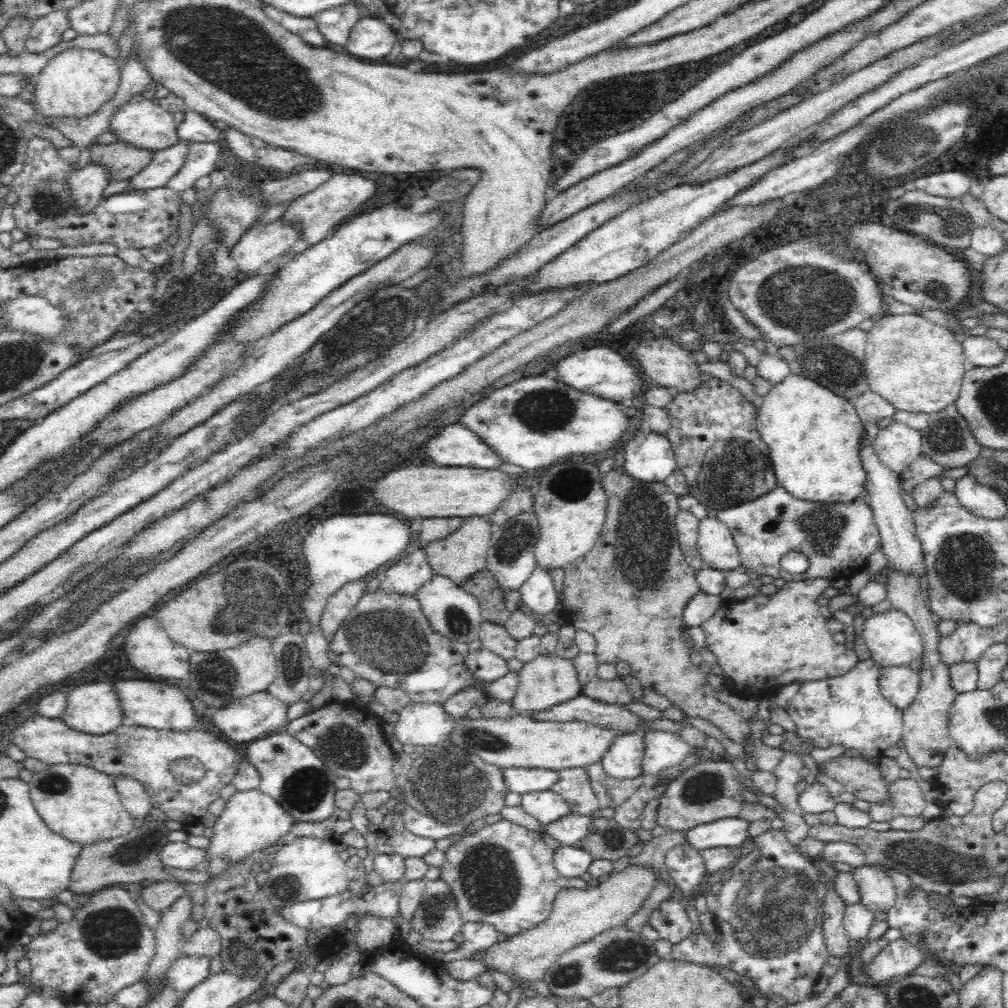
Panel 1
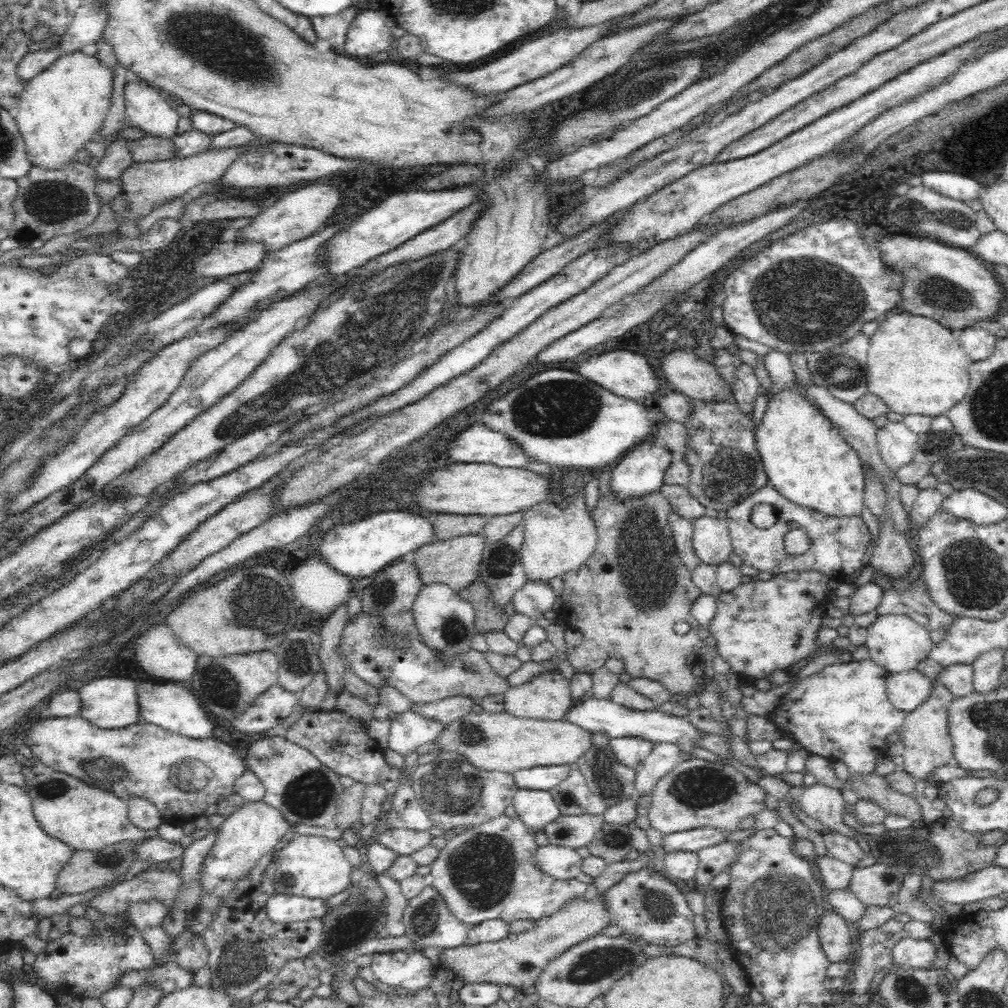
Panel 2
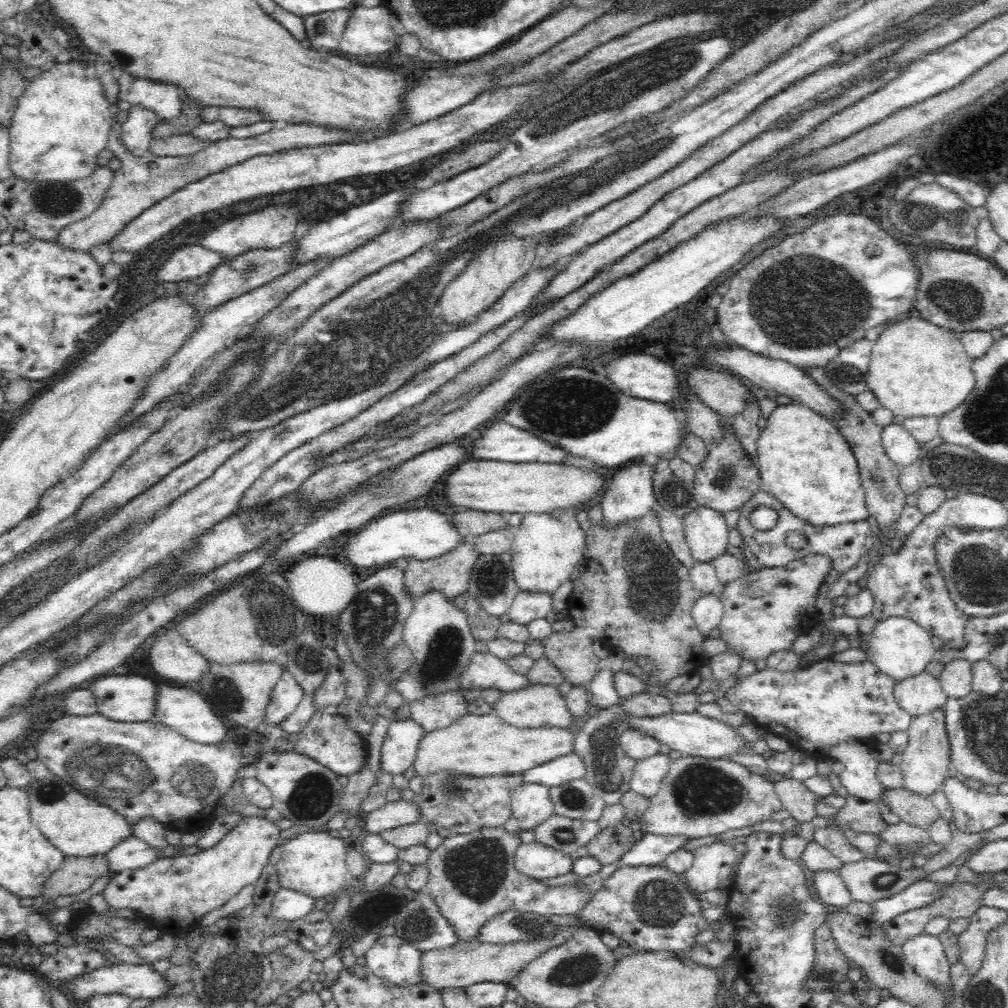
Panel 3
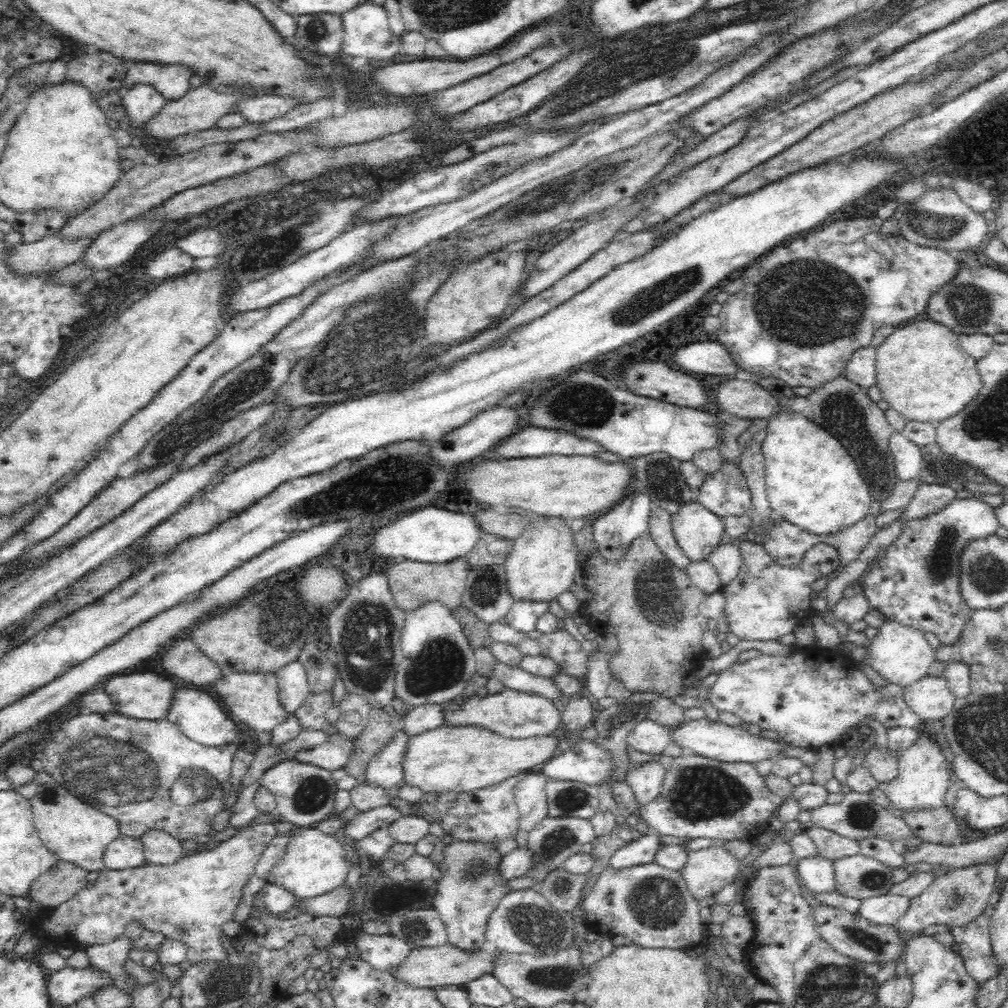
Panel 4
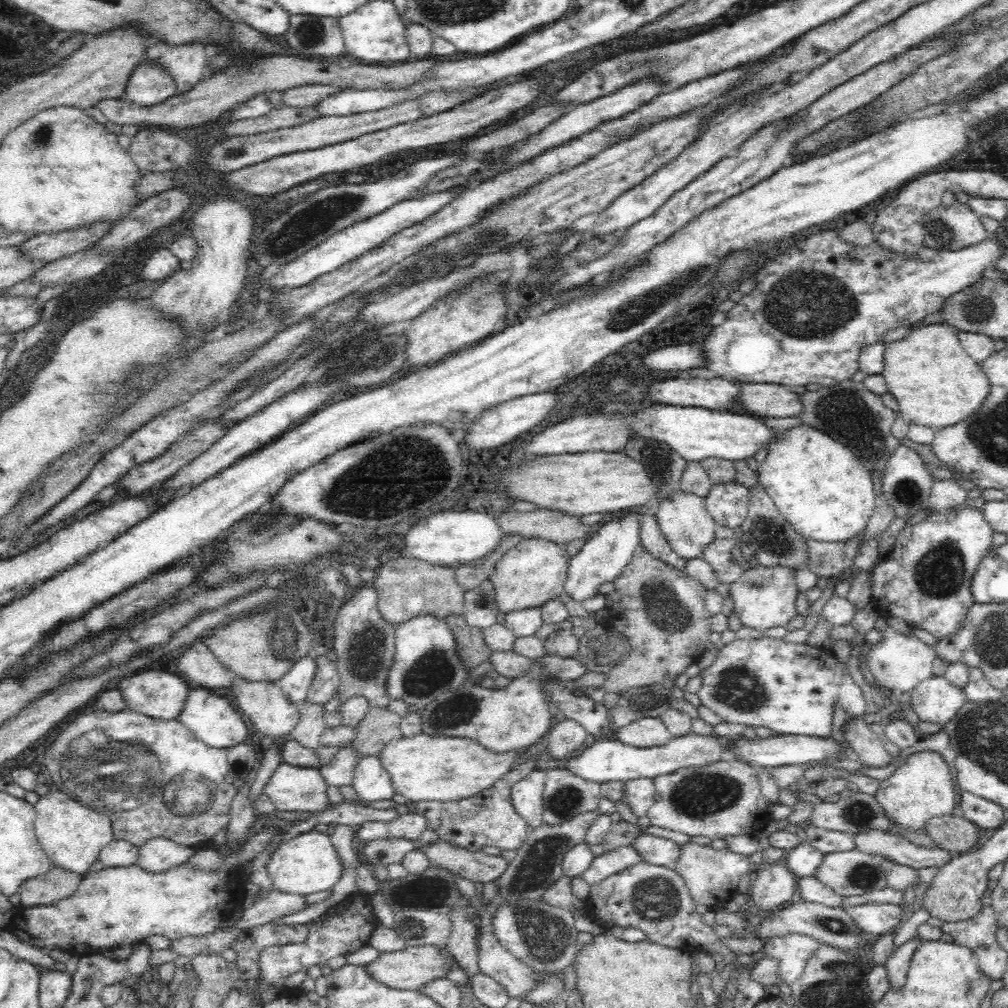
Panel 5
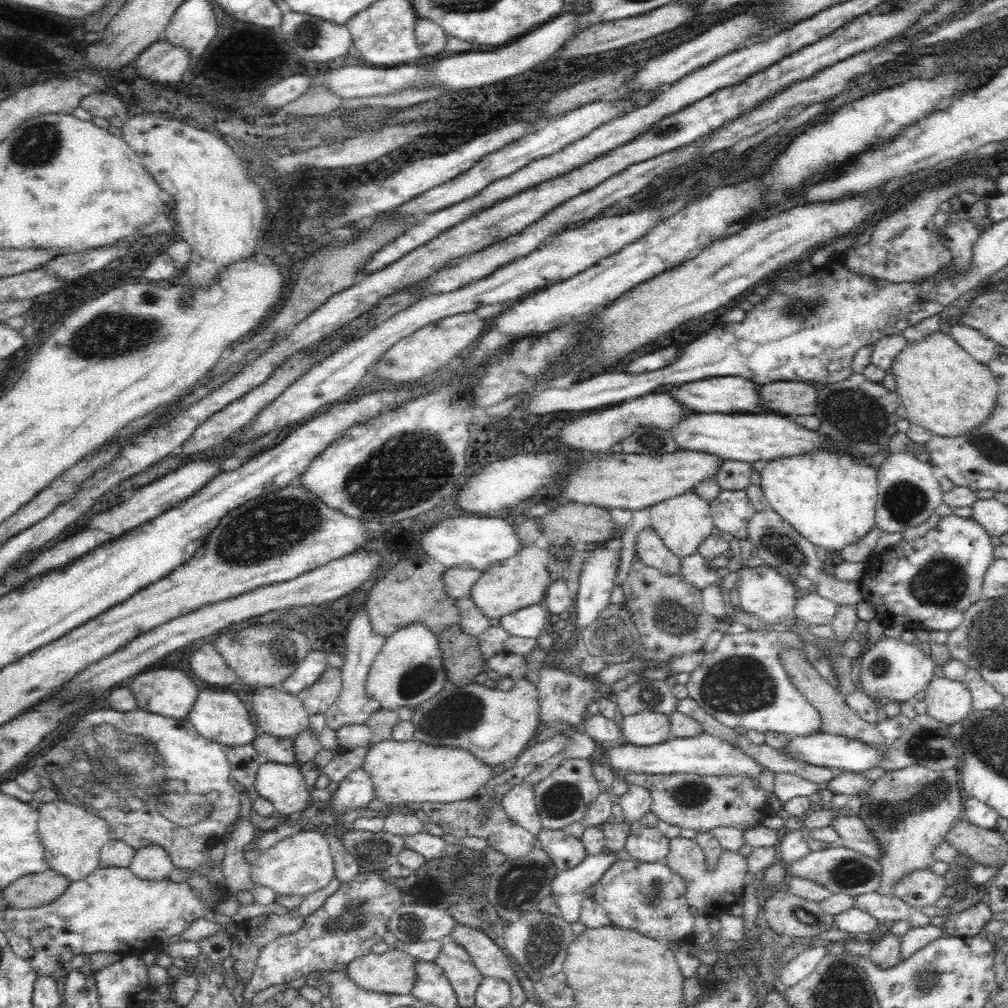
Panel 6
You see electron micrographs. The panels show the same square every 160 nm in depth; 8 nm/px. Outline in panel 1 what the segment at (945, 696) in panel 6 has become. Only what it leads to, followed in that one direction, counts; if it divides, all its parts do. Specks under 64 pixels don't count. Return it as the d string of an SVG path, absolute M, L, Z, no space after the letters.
M909 665L881 667L880 691L886 700L905 711L920 692L920 674Z

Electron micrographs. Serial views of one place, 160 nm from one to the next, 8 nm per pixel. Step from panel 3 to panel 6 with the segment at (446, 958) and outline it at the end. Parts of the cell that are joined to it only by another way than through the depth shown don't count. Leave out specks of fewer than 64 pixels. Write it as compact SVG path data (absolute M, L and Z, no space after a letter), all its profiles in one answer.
M390 948L384 954L368 953L348 962L344 971L360 989L386 993L409 994L414 986L414 962L417 958L400 949Z

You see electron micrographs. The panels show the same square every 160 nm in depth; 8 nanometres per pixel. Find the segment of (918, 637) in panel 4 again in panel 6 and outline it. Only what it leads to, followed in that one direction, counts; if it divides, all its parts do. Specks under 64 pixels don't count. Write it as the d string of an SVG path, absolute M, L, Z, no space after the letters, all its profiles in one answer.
M882 636L870 650L861 655L859 664L861 689L858 691L874 702L887 698L902 703L914 701L915 696L933 680L935 661L913 643Z

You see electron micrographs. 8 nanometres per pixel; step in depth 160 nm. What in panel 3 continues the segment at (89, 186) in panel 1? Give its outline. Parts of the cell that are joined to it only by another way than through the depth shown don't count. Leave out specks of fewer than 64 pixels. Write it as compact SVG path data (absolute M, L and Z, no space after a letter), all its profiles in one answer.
M132 105L127 119L121 124L126 149L138 156L150 152L150 142L154 140L153 131L158 122L160 118L154 111L142 105Z

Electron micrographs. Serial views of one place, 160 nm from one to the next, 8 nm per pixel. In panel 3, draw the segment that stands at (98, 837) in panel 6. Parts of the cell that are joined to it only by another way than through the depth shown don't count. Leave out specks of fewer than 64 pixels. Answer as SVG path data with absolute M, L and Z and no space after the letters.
M41 772L29 784L27 793L32 822L65 857L104 855L110 848L133 835L128 821L114 809L108 808L97 797L82 794L60 777Z

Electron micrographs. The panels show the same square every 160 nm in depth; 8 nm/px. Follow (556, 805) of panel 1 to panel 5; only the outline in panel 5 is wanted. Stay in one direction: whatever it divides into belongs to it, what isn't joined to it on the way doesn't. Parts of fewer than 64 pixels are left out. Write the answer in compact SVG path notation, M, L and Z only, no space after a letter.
M536 768L511 789L512 805L530 830L543 824L542 794L546 777L546 771Z

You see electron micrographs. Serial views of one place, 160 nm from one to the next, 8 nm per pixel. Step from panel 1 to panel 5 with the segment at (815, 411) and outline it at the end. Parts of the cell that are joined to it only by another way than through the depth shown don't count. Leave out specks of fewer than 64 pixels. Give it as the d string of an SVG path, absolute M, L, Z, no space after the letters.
M800 425L779 432L767 450L767 457L759 464L757 472L759 483L775 502L781 515L795 528L796 533L805 540L819 542L846 542L862 534L880 499L875 495L870 470L846 446L834 440L829 434L808 425Z

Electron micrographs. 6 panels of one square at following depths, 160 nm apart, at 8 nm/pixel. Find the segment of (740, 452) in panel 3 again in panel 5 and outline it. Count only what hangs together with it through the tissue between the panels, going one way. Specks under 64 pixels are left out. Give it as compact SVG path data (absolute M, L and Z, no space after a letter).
M734 480L724 484L713 484L705 496L706 510L718 526L740 527L747 517L751 505L750 491Z

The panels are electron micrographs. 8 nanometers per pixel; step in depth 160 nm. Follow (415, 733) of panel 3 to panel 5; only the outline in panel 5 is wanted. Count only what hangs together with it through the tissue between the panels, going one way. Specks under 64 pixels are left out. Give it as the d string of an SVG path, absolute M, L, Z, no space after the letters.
M378 755L362 757L354 771L352 789L356 791L358 799L365 801L390 800L394 792L390 774L380 766Z

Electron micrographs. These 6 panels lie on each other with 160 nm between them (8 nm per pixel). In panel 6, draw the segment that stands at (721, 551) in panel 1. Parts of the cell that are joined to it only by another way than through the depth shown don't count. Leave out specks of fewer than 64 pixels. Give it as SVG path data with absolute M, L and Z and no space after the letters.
M693 490L677 497L657 502L649 506L651 528L663 544L676 556L687 558L700 547L700 544L712 535L713 516L710 503L700 498Z

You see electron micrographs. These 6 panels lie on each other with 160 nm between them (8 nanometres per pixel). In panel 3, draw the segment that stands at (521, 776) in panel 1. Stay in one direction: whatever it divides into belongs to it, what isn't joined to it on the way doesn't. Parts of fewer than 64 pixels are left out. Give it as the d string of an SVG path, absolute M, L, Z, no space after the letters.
M572 750L570 754L552 758L540 766L525 770L524 782L535 782L544 786L560 786L565 782L584 779L586 767L584 761Z

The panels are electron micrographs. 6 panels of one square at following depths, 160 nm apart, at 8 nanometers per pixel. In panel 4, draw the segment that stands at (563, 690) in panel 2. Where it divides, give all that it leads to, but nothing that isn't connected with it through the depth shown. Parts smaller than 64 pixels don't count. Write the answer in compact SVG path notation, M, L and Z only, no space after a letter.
M504 688L499 694L478 696L474 694L463 698L462 695L440 704L442 725L472 726L486 729L504 738L530 738L551 735L562 725L561 713L554 703L546 698L518 690Z

